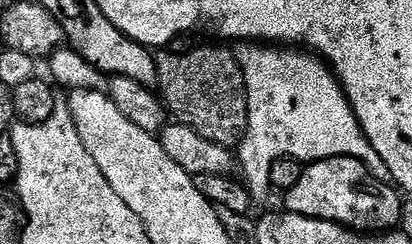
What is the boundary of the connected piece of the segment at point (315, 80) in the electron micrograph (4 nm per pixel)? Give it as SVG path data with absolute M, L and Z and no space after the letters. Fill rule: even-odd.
M240 44L235 47L234 53L248 97L248 127L238 143L238 170L241 175L244 173L242 182L253 199L264 198L270 193L271 164L280 158L295 159L301 164L321 162L327 158L353 158L363 166L375 168L377 178L384 180L389 177L388 169L381 164L362 132L344 95L344 87L327 62L303 49L281 48L276 44Z

